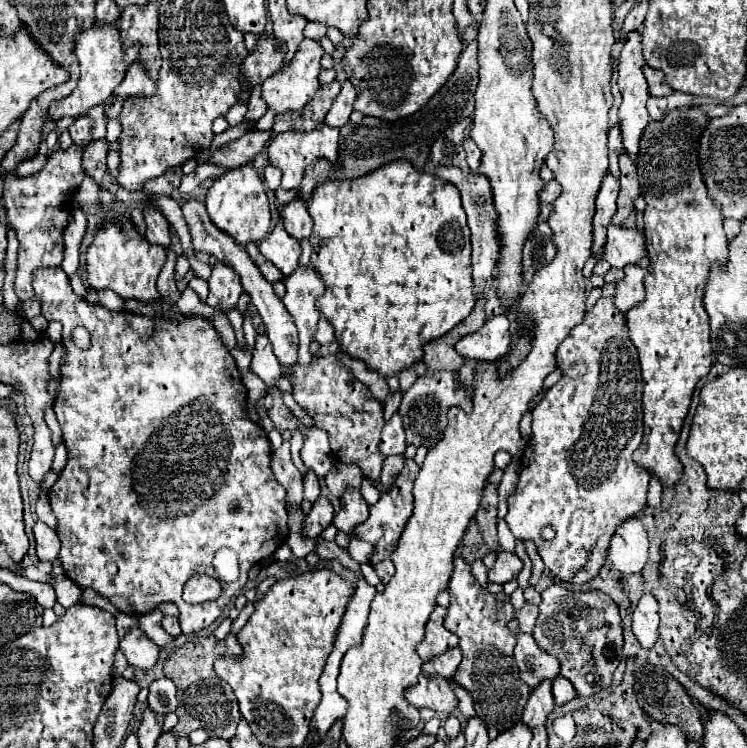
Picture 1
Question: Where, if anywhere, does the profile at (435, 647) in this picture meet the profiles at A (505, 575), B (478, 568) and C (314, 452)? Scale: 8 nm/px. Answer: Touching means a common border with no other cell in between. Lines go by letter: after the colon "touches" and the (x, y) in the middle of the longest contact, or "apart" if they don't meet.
A: apart
B: apart
C: apart

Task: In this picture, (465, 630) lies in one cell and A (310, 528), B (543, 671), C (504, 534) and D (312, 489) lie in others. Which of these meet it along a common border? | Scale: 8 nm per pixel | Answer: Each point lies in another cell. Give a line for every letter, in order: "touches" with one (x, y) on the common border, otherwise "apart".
A: apart
B: touches (517, 665)
C: apart
D: apart

